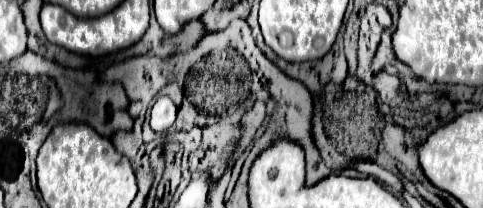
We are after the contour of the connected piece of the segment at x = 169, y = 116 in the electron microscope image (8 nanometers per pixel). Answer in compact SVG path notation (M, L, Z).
M160 96L150 114L150 126L154 132L166 132L176 120L176 104L168 96Z

